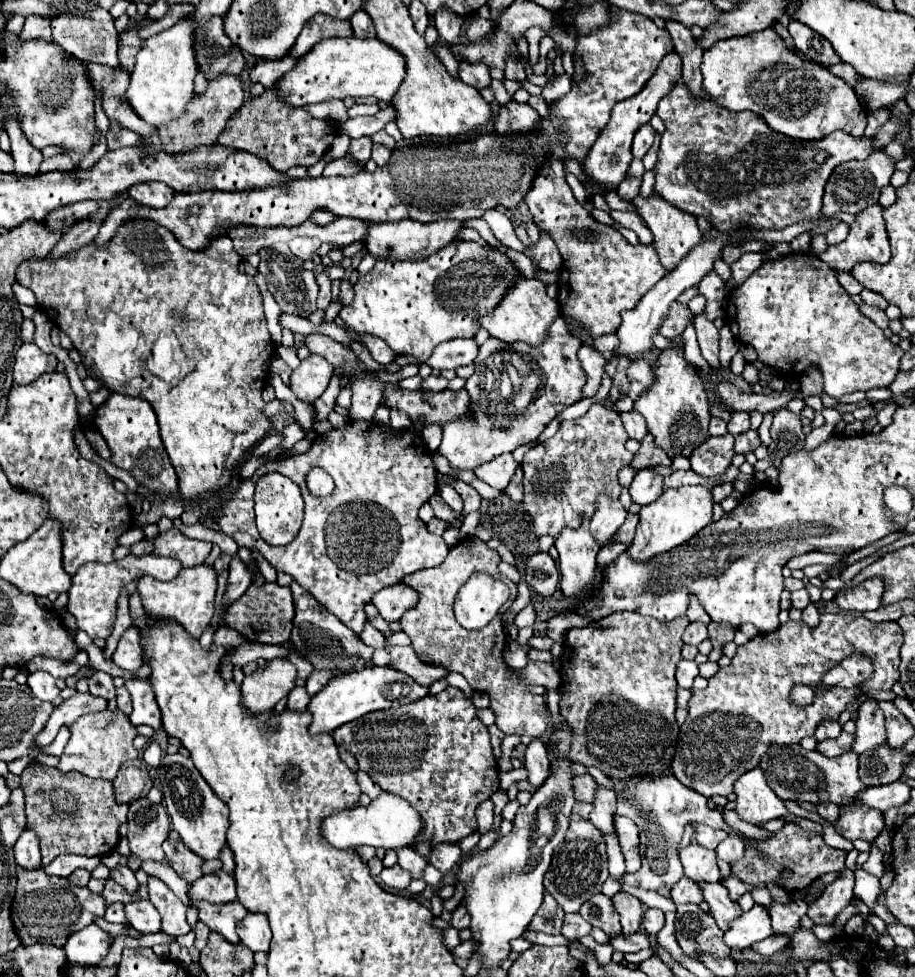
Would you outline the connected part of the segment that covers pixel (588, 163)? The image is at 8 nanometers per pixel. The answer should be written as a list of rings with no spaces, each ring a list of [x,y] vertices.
[[[672,50],[668,52],[660,66],[656,68],[654,76],[648,80],[648,84],[632,98],[628,100],[622,100],[618,102],[618,106],[612,108],[610,112],[610,122],[606,124],[606,128],[602,130],[602,134],[598,136],[596,144],[592,146],[592,150],[588,152],[588,158],[584,160],[582,168],[584,172],[600,186],[608,186],[608,188],[616,188],[624,176],[626,176],[626,170],[630,166],[630,160],[632,160],[632,152],[630,152],[630,146],[632,146],[632,138],[636,134],[636,130],[644,124],[650,122],[650,118],[656,114],[656,108],[658,108],[658,102],[674,88],[674,82],[678,82],[682,76],[682,56]]]

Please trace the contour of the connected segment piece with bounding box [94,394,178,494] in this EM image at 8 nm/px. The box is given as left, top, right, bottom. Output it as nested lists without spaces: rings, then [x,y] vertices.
[[[110,394],[110,398],[96,408],[94,422],[102,438],[108,442],[108,448],[112,452],[112,464],[130,472],[136,482],[148,490],[156,490],[162,494],[174,494],[178,490],[176,470],[160,440],[156,414],[146,400],[130,398],[124,394]]]

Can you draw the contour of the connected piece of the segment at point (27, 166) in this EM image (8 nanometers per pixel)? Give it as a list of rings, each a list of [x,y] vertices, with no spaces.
[[[10,118],[10,122],[6,122],[6,132],[8,132],[10,144],[12,144],[14,174],[16,176],[36,176],[40,172],[40,164],[44,160],[40,150],[34,150],[30,146],[30,142],[26,142],[26,136],[22,134],[18,120]]]

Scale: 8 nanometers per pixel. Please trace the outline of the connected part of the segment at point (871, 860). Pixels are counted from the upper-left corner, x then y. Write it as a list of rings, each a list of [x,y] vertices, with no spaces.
[[[872,846],[869,853],[868,860],[862,865],[862,868],[875,875],[878,879],[883,876],[884,866],[882,863],[883,852],[876,846]]]

